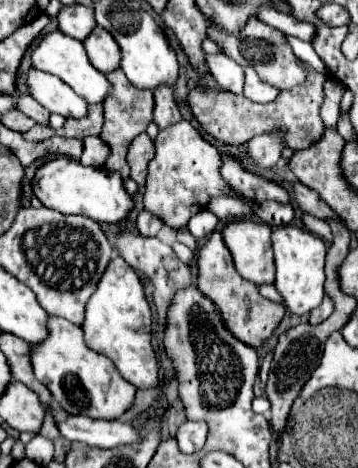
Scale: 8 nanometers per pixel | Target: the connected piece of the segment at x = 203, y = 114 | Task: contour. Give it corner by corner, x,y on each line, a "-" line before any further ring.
302,61
302,67
304,71
308,71
306,75
306,81
302,85
296,85
288,91
280,91
278,97
266,105
260,105
260,103
252,103
248,101
244,95
234,95
230,91
220,91
220,89
210,89
210,87
194,87
188,91
188,105
196,117
196,121
202,125
202,129
206,133
210,133
216,141
220,143
226,143
226,145
242,145
242,143
248,143
252,137
256,135
264,135
264,133
274,133
274,131
280,131
284,133
284,143
292,143
292,149
300,149
300,147
308,147
312,145
320,135
322,135
322,129
324,129
324,123
318,115
320,111
320,105
322,105
322,85
326,81
326,75
318,73
312,65
304,63

